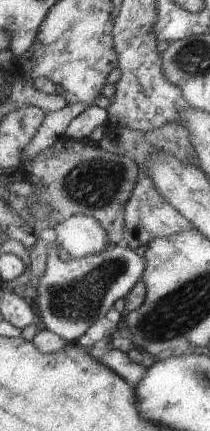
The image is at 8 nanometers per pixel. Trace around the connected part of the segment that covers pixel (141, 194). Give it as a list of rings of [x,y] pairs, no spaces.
[[[146,177],[136,183],[125,203],[123,238],[126,248],[134,251],[140,245],[146,247],[155,237],[168,237],[190,229],[194,229],[193,225],[163,198],[150,178]]]

